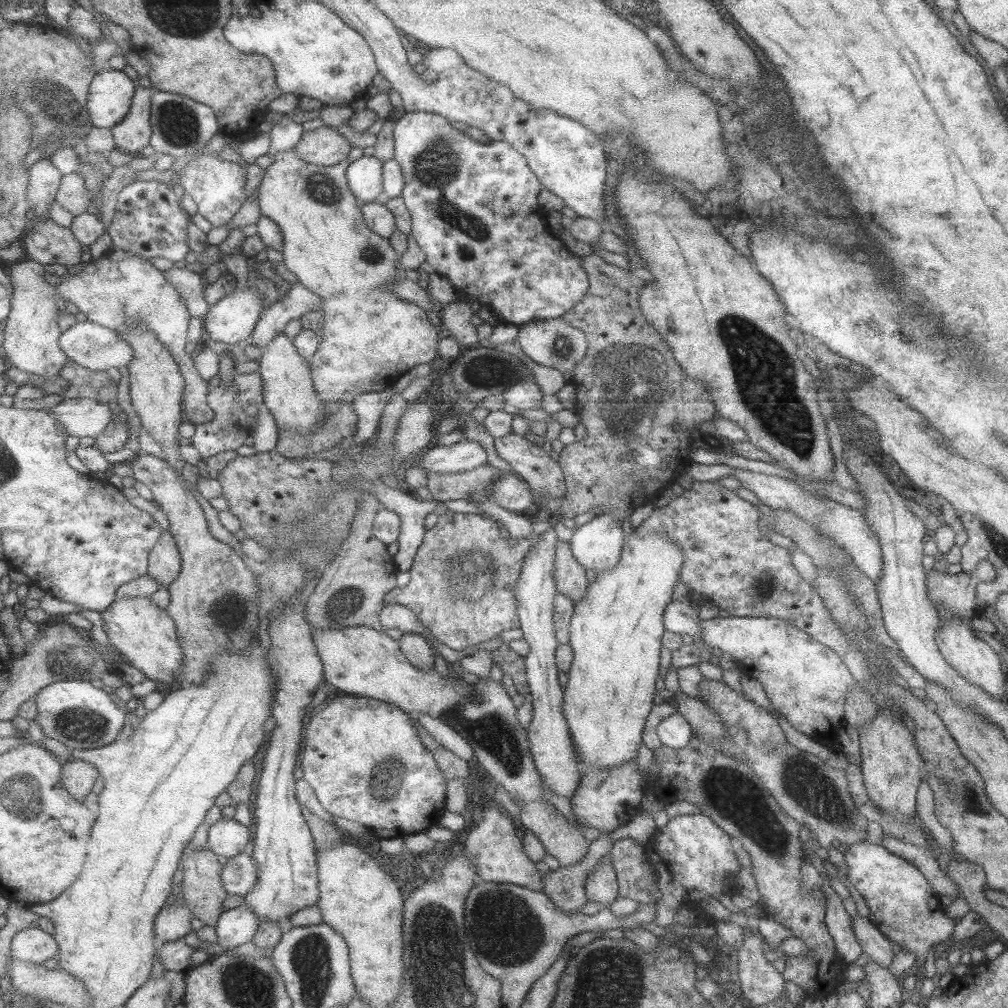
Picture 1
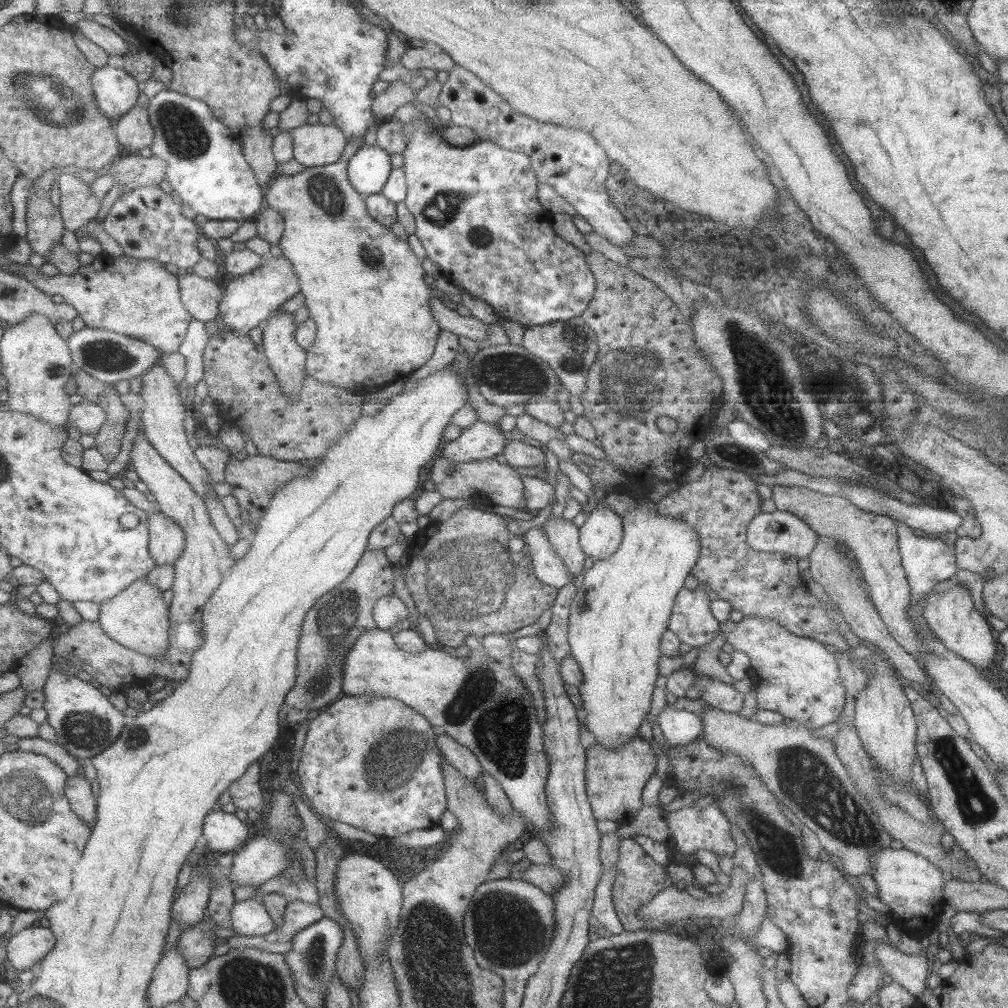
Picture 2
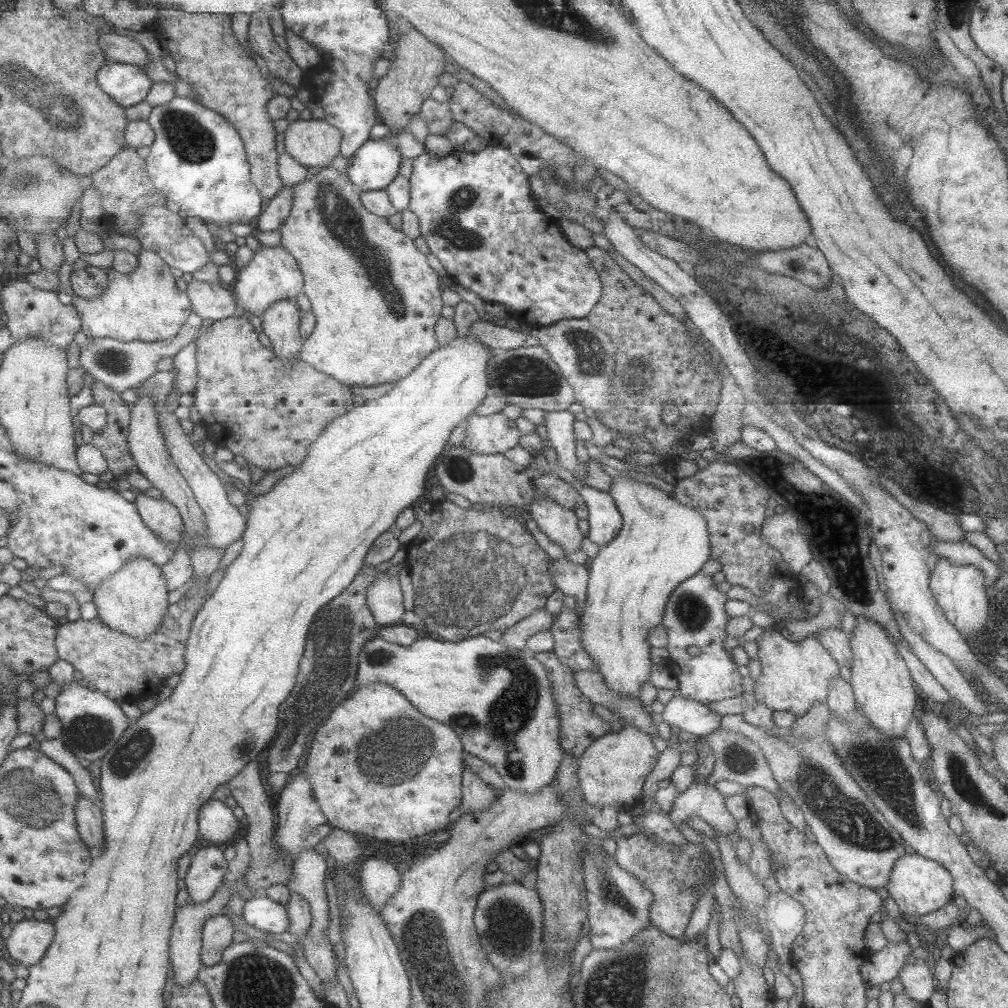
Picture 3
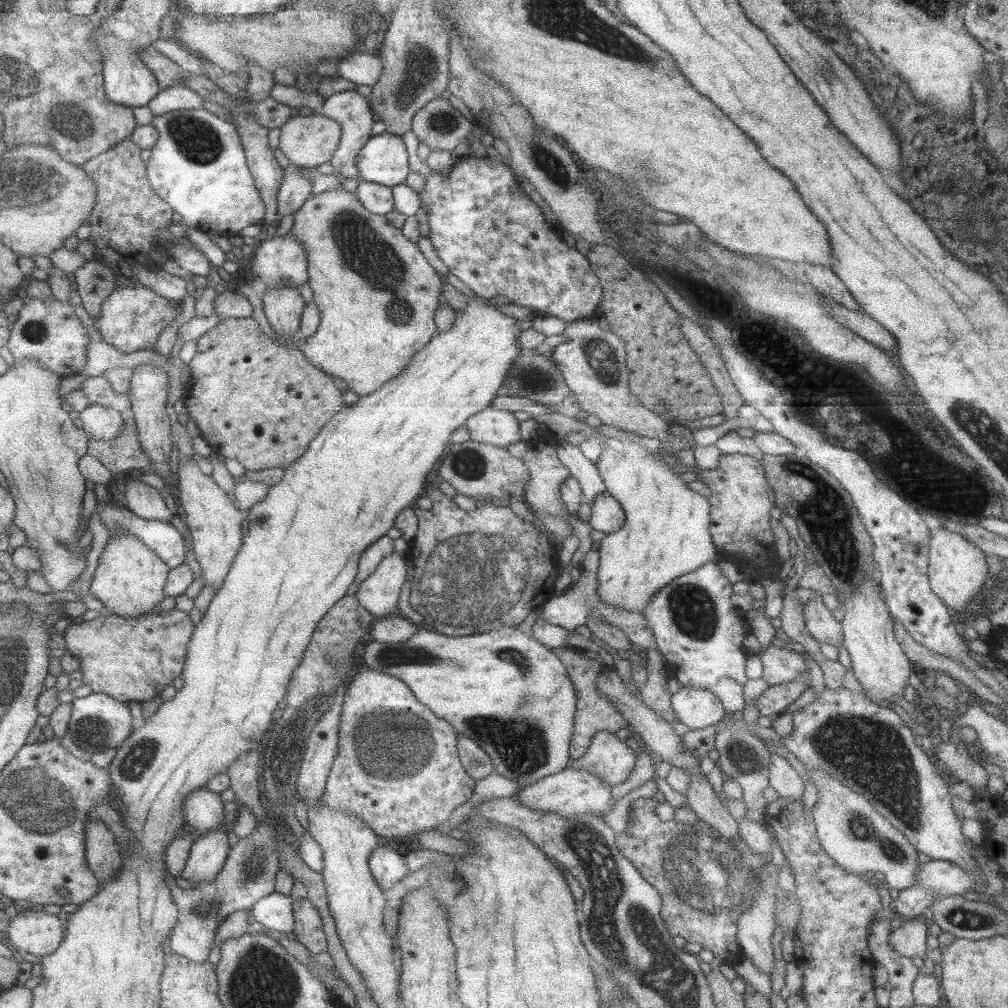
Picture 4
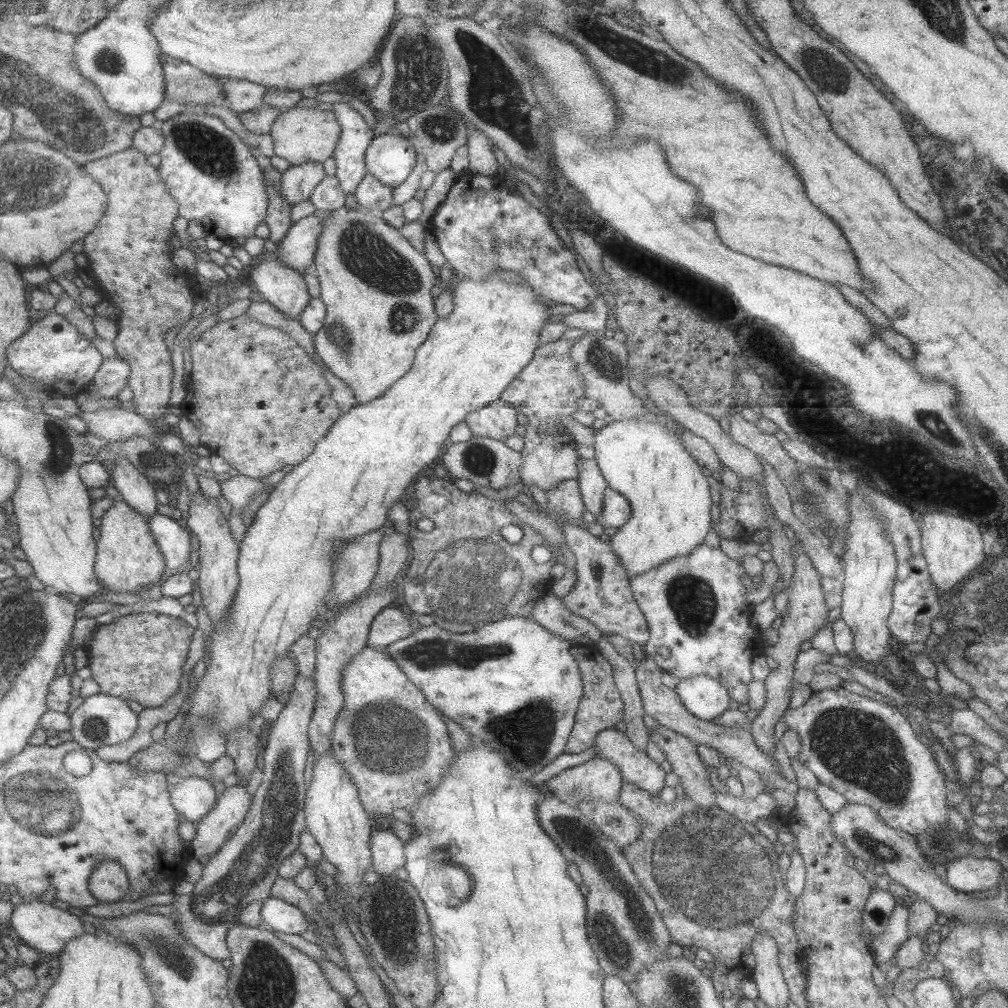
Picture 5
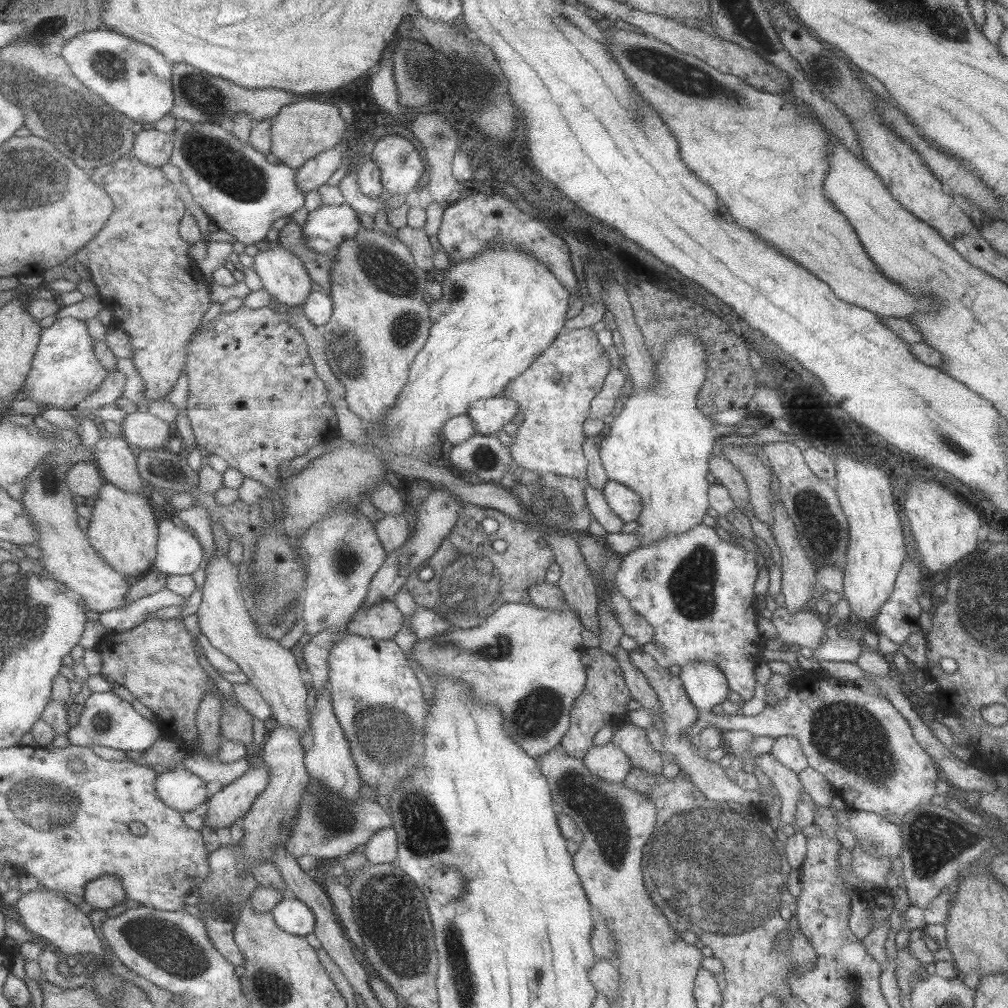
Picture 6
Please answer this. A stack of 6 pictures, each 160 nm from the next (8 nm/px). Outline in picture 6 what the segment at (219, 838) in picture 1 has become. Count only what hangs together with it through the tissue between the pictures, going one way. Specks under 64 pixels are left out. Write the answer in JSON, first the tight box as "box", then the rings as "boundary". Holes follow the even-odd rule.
{"box":[156,766,210,814],"boundary":[[[185,766],[161,772],[156,785],[160,797],[183,814],[192,812],[201,804],[207,804],[210,799],[207,781]]]}

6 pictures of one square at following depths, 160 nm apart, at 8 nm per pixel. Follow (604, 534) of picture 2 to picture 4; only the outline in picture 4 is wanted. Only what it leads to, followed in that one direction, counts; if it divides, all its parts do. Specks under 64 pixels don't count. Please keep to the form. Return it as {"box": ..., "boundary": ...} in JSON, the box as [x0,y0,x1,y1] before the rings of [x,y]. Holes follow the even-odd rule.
{"box":[588,492,624,535],"boundary":[[[607,492],[597,493],[591,502],[591,518],[588,524],[592,530],[605,535],[617,533],[624,524],[624,513],[620,504]]]}

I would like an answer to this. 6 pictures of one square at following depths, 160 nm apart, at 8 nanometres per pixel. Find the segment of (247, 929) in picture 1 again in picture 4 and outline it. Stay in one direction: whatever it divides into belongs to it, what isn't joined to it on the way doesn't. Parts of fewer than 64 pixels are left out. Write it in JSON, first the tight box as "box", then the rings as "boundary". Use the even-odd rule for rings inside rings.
{"box":[251,894,296,933],"boundary":[[[270,894],[257,902],[251,913],[267,930],[293,933],[296,929],[294,898],[291,895]]]}

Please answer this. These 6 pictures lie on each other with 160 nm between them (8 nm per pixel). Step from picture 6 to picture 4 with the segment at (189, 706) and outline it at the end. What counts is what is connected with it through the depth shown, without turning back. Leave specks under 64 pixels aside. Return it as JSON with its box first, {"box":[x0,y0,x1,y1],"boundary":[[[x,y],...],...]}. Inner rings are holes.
{"box":[63,609,196,703],"boundary":[[[173,609],[162,613],[156,610],[139,618],[123,618],[115,613],[102,614],[79,624],[71,622],[63,635],[68,652],[81,661],[83,683],[93,692],[110,694],[124,703],[130,700],[142,703],[160,696],[167,686],[171,686],[175,678],[183,674],[188,660],[189,642],[195,629],[196,624],[191,622],[187,612]]]}

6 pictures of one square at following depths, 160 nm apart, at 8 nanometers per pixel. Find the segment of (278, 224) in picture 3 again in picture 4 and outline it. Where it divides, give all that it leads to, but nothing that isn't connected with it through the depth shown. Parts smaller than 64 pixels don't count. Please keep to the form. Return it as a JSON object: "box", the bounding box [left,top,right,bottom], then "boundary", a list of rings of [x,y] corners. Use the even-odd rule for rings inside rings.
{"box":[278,169,313,215],"boundary":[[[287,169],[278,195],[280,215],[295,214],[313,195],[313,183],[306,172],[302,172],[302,169]]]}

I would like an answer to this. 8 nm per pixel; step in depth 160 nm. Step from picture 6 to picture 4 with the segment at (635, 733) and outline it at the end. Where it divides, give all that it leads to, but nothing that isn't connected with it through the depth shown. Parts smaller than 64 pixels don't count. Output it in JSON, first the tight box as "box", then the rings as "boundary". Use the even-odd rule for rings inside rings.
{"box":[567,730,636,786],"boundary":[[[601,730],[591,739],[587,750],[576,759],[569,757],[567,767],[594,774],[600,782],[615,786],[633,770],[636,750],[631,742],[621,742],[614,733]]]}

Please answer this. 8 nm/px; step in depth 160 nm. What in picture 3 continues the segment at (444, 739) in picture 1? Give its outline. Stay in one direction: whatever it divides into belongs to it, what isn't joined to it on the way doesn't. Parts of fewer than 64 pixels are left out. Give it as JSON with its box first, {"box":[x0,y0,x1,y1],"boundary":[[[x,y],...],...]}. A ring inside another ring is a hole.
{"box":[450,762,499,820],"boundary":[[[465,762],[463,773],[463,793],[463,805],[450,814],[457,820],[465,813],[480,811],[490,807],[493,802],[497,802],[499,796],[499,792],[496,788],[485,782],[467,765],[467,762]]]}

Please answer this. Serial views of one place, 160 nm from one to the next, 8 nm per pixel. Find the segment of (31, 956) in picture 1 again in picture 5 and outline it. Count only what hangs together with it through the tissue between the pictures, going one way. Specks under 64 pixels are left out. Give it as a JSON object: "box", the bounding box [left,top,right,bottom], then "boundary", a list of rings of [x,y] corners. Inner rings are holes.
{"box":[8,899,90,954],"boundary":[[[38,899],[16,905],[8,931],[18,942],[28,944],[39,952],[55,954],[61,952],[73,938],[87,933],[90,929],[89,925],[79,920],[77,915],[69,913],[67,909],[56,908],[50,902]]]}

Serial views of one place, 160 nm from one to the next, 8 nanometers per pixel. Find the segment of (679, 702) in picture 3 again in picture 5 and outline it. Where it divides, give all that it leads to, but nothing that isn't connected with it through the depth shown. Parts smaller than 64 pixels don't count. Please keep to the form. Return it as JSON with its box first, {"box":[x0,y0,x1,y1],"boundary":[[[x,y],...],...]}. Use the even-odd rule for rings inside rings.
{"box":[674,674,729,721],"boundary":[[[702,674],[680,680],[674,691],[685,710],[699,720],[711,721],[729,708],[726,688]]]}

